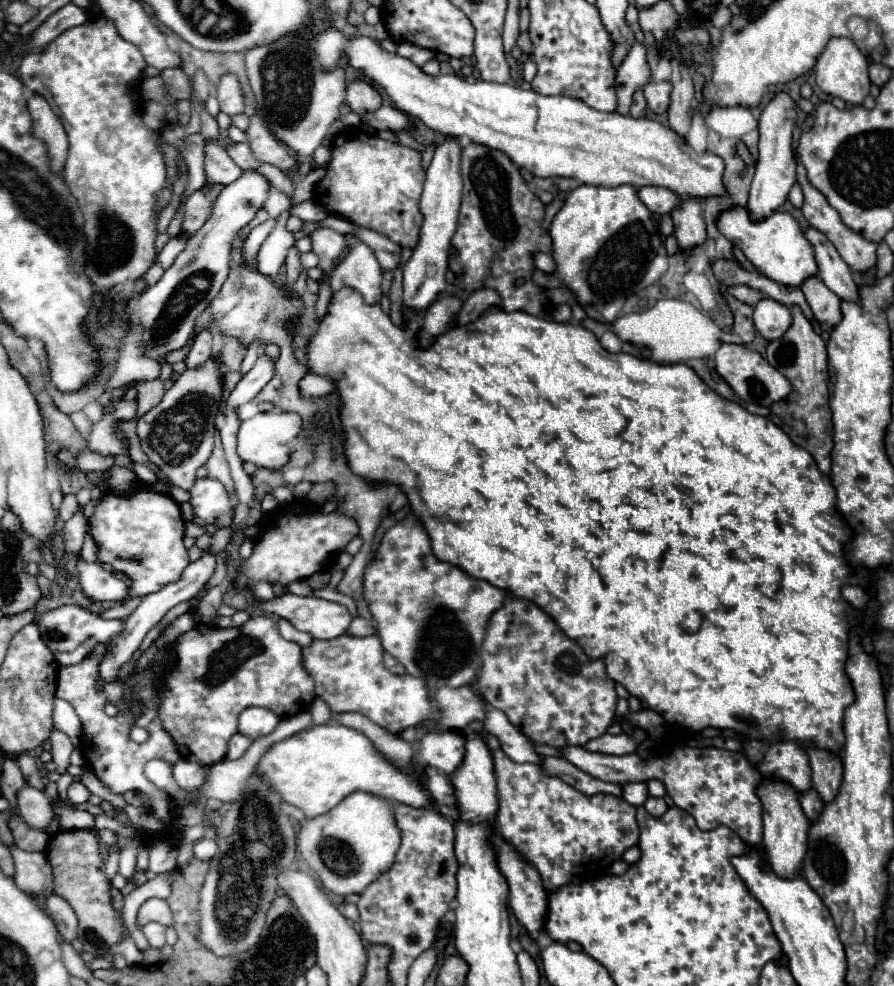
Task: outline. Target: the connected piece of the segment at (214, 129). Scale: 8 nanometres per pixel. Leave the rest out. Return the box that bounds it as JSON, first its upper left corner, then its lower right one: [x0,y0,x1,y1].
[200,103,219,141]

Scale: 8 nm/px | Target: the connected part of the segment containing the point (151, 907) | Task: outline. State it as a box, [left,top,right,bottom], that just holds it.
[137,898,173,926]

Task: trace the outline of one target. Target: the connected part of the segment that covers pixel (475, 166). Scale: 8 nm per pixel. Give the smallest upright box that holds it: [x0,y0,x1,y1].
[449,142,551,316]

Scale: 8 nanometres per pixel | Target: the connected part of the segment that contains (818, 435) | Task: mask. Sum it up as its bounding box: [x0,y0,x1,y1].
[765,308,833,476]

